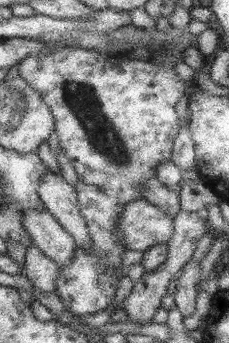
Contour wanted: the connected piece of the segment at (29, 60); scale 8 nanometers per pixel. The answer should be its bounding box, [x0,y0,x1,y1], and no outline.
[18,48,188,205]

